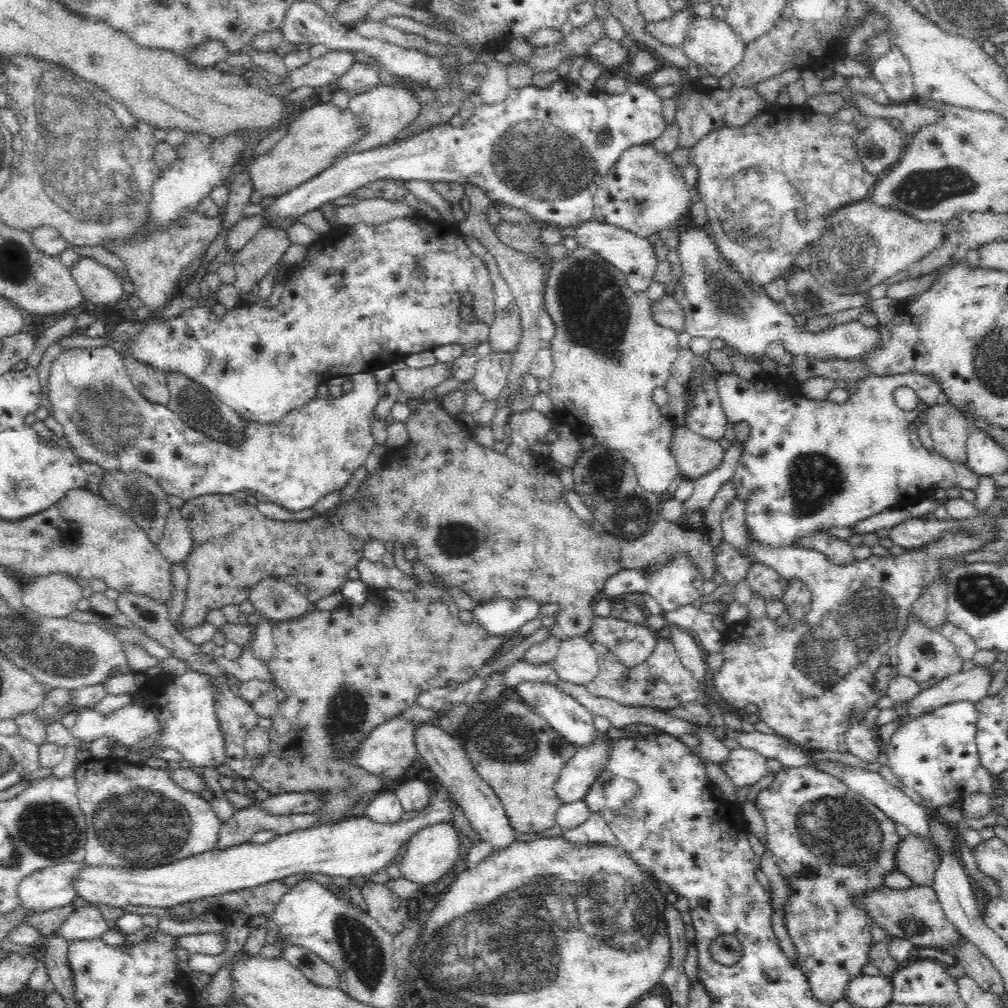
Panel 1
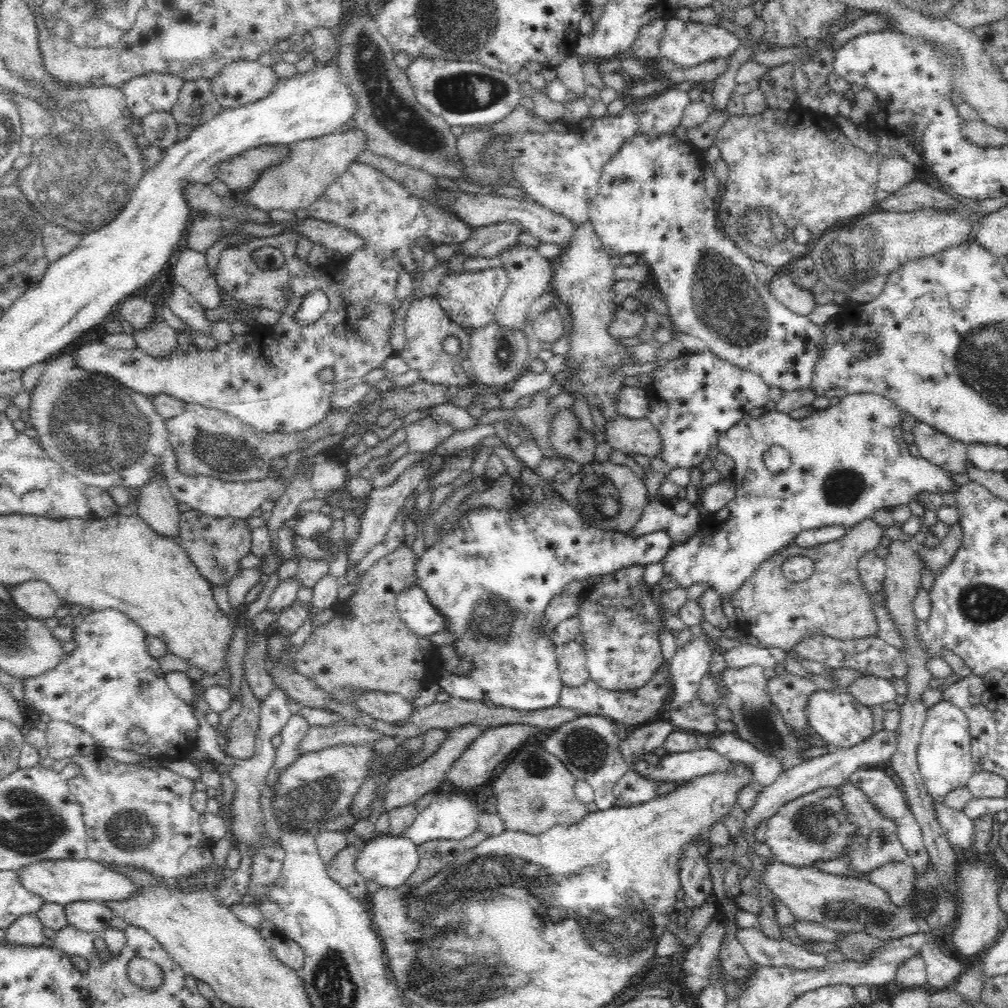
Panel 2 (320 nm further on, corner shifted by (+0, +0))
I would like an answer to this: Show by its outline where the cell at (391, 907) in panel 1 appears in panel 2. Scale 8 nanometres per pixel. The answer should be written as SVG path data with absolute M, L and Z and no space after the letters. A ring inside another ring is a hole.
M347 846L343 848L328 863L327 873L334 882L344 887L344 890L367 905L372 893L368 894L367 880L361 874L358 874L354 868L358 853L359 851L356 851L355 847Z

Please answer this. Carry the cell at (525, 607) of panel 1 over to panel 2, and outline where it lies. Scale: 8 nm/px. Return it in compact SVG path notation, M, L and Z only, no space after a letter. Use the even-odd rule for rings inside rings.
M415 584L395 596L395 605L406 627L420 637L446 630L445 618L437 613L426 593Z

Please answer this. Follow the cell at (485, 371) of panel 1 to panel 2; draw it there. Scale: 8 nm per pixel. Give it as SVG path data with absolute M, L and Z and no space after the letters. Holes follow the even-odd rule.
M494 320L486 326L473 327L469 334L470 348L467 359L470 360L473 374L484 385L506 386L518 379L528 367L527 330L514 330L504 327Z

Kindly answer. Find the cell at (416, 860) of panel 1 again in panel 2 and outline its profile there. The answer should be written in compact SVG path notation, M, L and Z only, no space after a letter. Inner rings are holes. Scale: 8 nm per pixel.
M378 834L365 842L356 855L354 868L367 881L398 888L419 863L417 844L405 836Z

